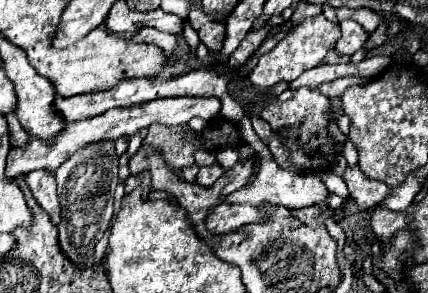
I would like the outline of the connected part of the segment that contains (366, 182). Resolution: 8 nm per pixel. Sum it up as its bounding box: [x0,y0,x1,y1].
[344,166,392,212]

